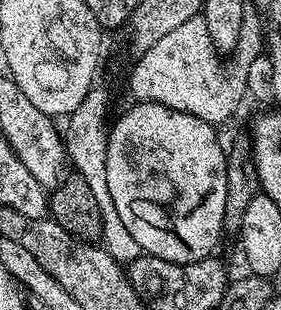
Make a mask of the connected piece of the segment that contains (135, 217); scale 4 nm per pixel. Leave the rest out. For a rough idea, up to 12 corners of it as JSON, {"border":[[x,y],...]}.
{"border":[[136,101],[107,132],[109,193],[143,252],[212,257],[225,146]]}

